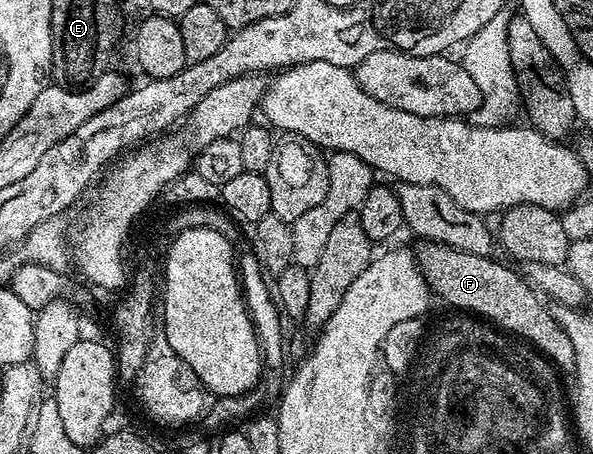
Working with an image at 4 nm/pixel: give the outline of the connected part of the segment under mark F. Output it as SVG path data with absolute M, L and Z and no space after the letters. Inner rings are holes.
M423 243L420 244L420 249L417 249L417 260L419 262L419 269L423 272L423 277L427 281L427 287L431 290L432 294L436 298L439 297L443 301L448 301L449 304L452 305L452 310L455 311L462 311L464 314L467 315L474 315L476 318L482 319L484 322L490 323L492 326L498 327L502 332L518 339L521 341L526 341L528 345L531 346L532 349L539 350L540 353L543 354L544 357L547 358L548 361L551 362L552 365L555 366L556 370L560 374L563 375L571 375L575 372L575 352L573 351L573 343L569 340L569 335L565 335L565 331L563 328L559 326L559 319L558 316L554 312L550 313L547 310L547 305L542 296L537 292L534 285L531 284L530 281L527 280L526 277L523 276L522 272L518 268L510 269L507 265L502 265L501 262L495 261L496 258L494 256L489 257L482 257L481 255L473 255L472 253L466 253L465 251L457 251L453 247L449 247L448 245L437 245L434 243Z

